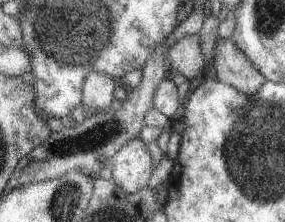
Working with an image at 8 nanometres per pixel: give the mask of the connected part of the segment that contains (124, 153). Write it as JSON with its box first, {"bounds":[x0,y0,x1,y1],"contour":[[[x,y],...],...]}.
{"bounds":[111,136,153,194],"contour":[[[137,136],[113,155],[111,180],[127,194],[134,194],[148,187],[153,166],[147,144]]]}

